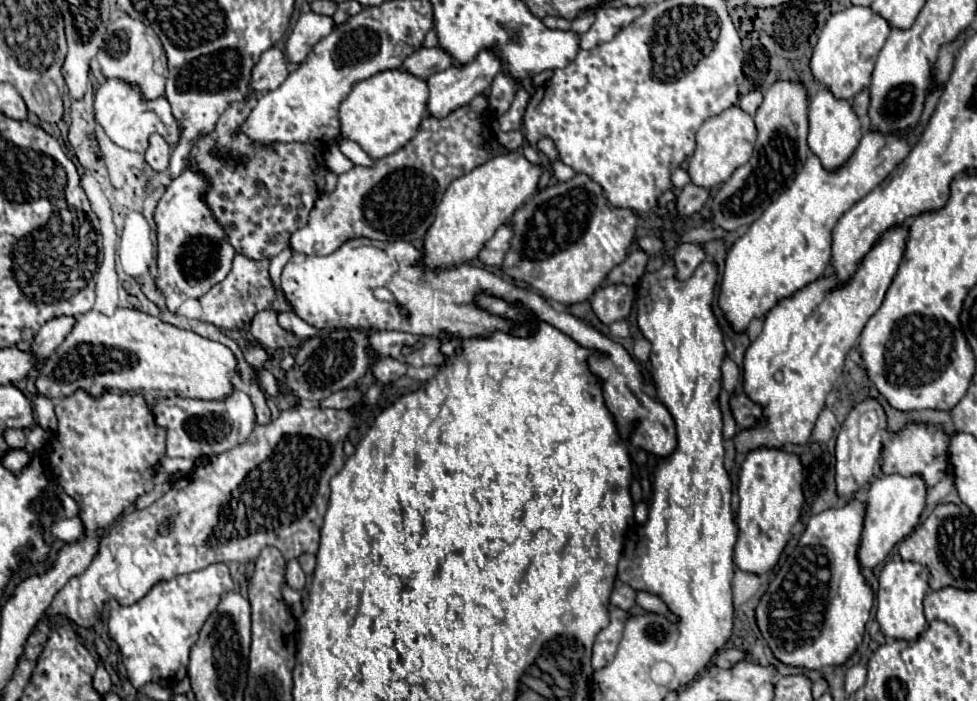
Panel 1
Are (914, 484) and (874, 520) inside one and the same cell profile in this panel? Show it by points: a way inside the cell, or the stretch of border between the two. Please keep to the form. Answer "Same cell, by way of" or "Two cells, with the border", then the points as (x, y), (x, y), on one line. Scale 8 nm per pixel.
Same cell, by way of (882, 517)

